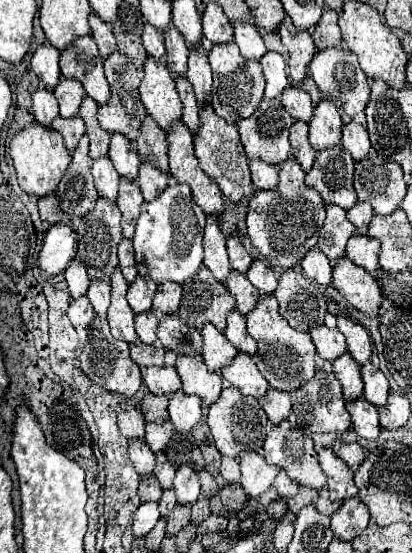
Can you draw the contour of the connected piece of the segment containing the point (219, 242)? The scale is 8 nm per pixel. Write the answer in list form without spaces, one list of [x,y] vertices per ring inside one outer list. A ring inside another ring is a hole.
[[[207,215],[203,249],[205,249],[205,261],[203,263],[209,267],[213,277],[223,283],[227,279],[227,271],[231,271],[231,265],[229,265],[229,257],[227,257],[225,237],[219,229],[215,215]]]

